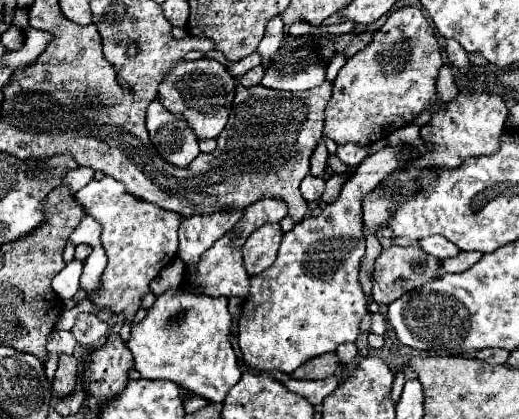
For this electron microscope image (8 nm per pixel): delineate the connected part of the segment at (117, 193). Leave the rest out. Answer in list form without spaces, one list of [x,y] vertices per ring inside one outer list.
[[[113,177],[91,181],[77,191],[77,199],[81,199],[85,213],[93,215],[103,225],[101,241],[109,259],[101,275],[101,287],[89,295],[89,301],[97,311],[109,309],[113,315],[123,315],[125,323],[133,323],[143,297],[149,293],[149,283],[165,265],[169,265],[169,259],[175,259],[177,255],[177,229],[183,217],[133,197],[125,191],[125,185]]]

